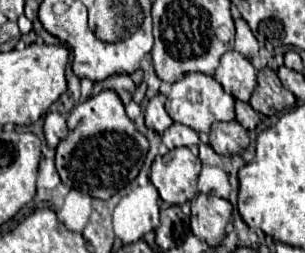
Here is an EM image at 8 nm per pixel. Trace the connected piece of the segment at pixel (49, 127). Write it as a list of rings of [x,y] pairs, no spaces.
[[[49,112],[45,116],[45,124],[43,124],[43,132],[45,132],[45,140],[49,148],[55,148],[65,136],[67,136],[67,124],[65,118],[59,112]]]

